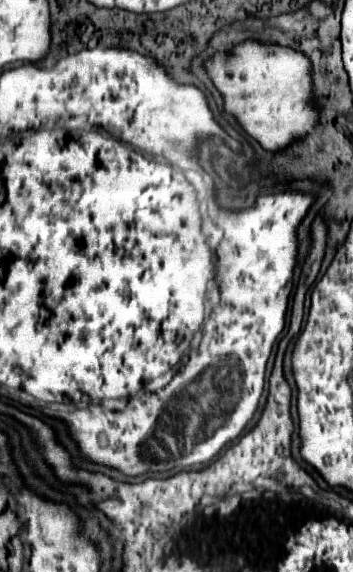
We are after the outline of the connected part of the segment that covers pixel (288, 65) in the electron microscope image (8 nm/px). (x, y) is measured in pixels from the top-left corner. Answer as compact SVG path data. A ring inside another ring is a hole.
M248 40L236 46L230 56L212 56L206 68L214 86L224 96L226 112L232 112L242 128L266 150L280 150L318 126L318 110L312 102L310 62L300 52Z

